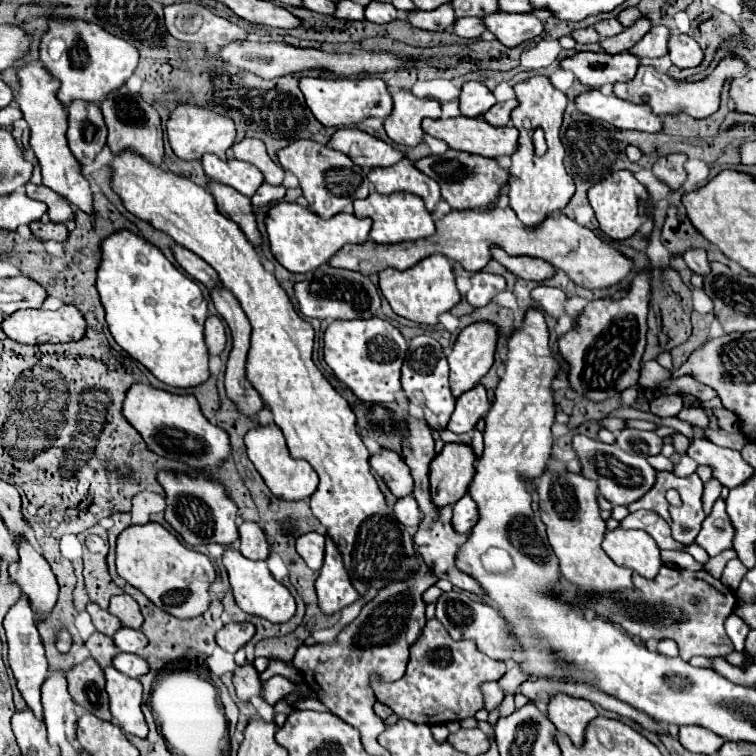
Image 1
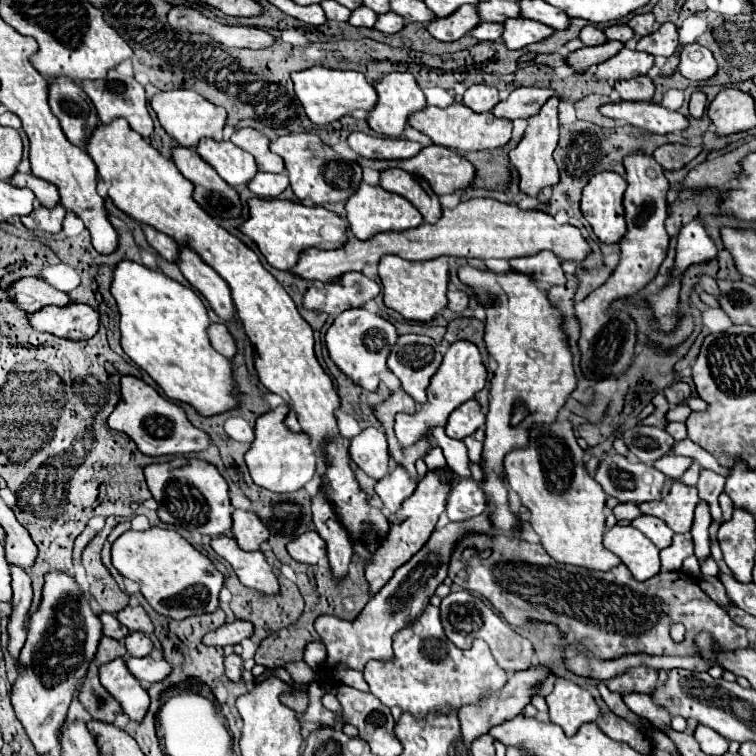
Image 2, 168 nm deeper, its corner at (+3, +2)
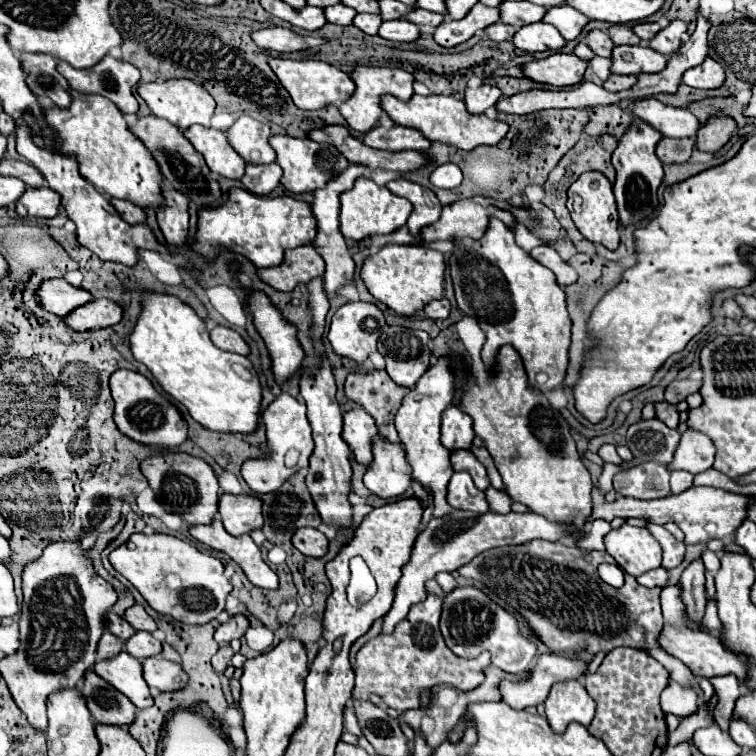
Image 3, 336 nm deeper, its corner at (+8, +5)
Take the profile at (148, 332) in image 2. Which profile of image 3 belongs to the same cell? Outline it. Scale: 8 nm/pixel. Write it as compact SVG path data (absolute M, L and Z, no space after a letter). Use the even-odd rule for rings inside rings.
M144 293L144 309L130 335L130 345L134 357L154 373L162 389L180 401L200 425L234 435L250 435L258 429L262 387L250 359L214 347L206 323L178 297Z

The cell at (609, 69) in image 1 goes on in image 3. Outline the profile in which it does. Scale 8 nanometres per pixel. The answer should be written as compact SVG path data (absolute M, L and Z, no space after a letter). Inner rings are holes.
M620 45L612 51L612 73L620 75L640 75L640 73L660 73L668 63L668 57L642 45Z

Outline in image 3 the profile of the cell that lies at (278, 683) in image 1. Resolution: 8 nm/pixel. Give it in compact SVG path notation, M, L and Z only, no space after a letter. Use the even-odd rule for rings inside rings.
M348 703L348 705L346 705L346 711L344 711L344 727L346 727L346 731L350 731L350 733L356 735L356 737L362 735L362 729L360 729L358 719L356 719L356 715L354 715L352 703Z

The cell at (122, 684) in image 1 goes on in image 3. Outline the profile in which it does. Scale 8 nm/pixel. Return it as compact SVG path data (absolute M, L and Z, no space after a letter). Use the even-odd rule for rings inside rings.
M122 651L108 661L98 661L94 665L94 671L120 693L124 693L138 709L146 709L154 703L150 689L142 677L142 663L130 653Z

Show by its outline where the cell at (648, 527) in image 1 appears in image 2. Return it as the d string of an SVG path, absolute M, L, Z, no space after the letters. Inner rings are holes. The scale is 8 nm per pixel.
M643 514L643 516L635 518L631 524L633 524L637 530L641 530L659 550L661 550L661 548L667 548L667 546L671 544L673 532L671 532L671 528L669 528L663 520L655 518L655 516Z

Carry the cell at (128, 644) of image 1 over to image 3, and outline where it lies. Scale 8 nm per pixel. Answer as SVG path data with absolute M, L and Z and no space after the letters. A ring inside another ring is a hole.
M138 631L132 639L128 639L128 653L134 655L136 659L144 661L148 657L154 657L154 655L160 655L162 651L162 643L158 639L154 639L150 633L146 631Z

